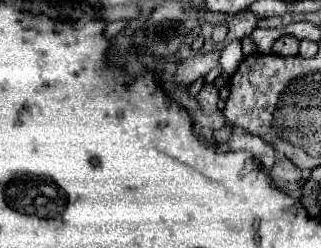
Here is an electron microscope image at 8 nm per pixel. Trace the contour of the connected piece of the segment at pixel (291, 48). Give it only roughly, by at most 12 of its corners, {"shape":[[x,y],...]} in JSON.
{"shape":[[282,36],[282,54],[296,56],[300,40]]}

